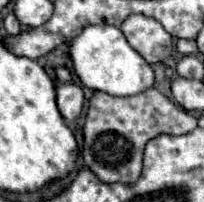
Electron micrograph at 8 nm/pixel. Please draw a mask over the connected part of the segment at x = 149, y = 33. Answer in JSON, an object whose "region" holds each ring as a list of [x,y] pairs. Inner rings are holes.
{"region":[[[130,16],[122,22],[122,34],[126,36],[128,44],[150,64],[166,62],[174,52],[172,36],[148,16]]]}

